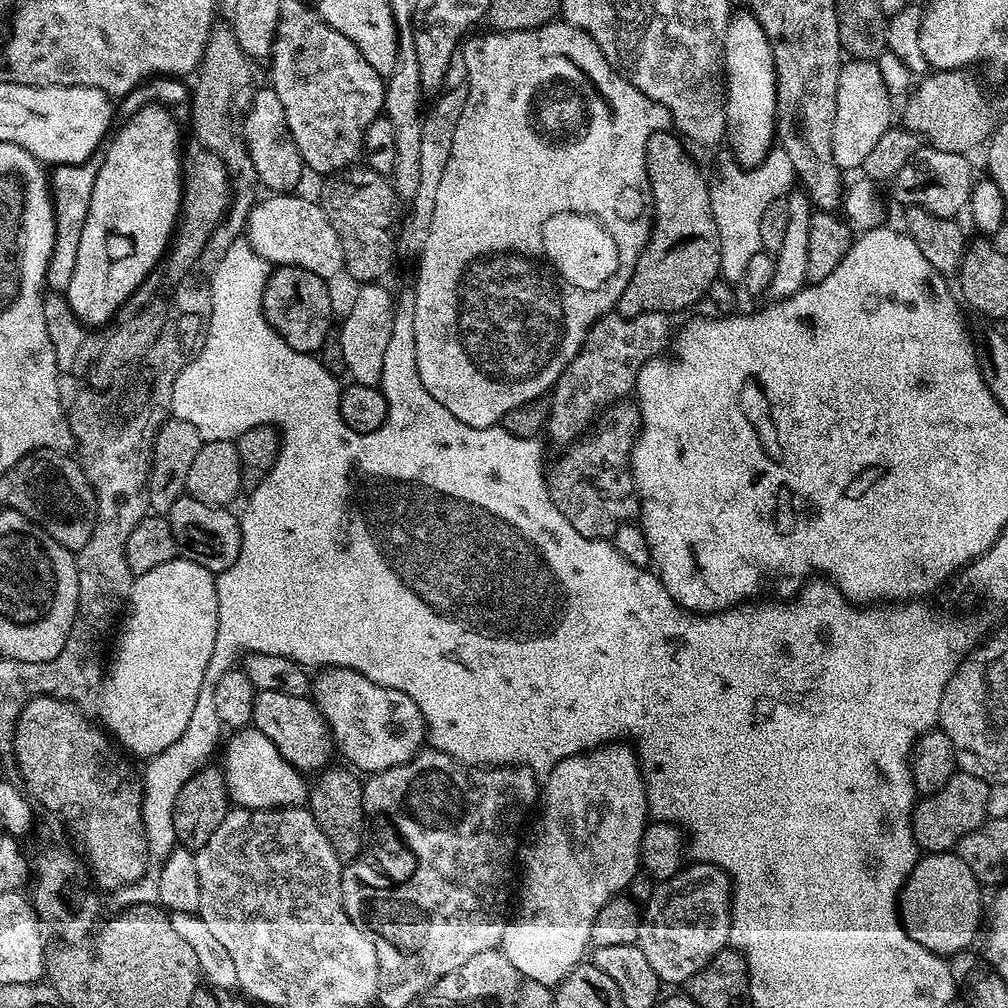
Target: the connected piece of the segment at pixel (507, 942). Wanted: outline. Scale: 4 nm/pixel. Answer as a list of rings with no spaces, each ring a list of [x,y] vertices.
[[[613,742],[602,744],[599,748],[580,753],[579,756],[567,756],[562,758],[542,780],[542,803],[539,805],[540,817],[536,820],[536,829],[532,832],[532,837],[528,840],[528,845],[521,847],[518,852],[518,864],[524,867],[524,873],[519,873],[518,888],[520,884],[520,909],[516,912],[516,920],[509,919],[504,926],[504,937],[500,943],[500,948],[506,958],[510,958],[510,963],[514,965],[514,970],[518,970],[524,980],[542,982],[549,986],[560,983],[564,977],[569,976],[573,968],[585,959],[590,948],[590,926],[594,926],[594,918],[606,902],[613,900],[615,896],[621,895],[629,887],[631,879],[636,872],[641,871],[640,843],[644,828],[650,823],[650,813],[648,811],[648,795],[644,789],[644,778],[640,771],[640,761],[636,755],[635,747],[628,742]]]

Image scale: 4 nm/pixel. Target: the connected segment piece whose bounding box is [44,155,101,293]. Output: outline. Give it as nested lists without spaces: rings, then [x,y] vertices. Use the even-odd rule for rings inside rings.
[[[94,155],[81,164],[58,164],[51,169],[54,246],[44,279],[47,287],[55,292],[63,293],[70,286],[70,274],[74,274],[74,262],[78,262],[78,242],[82,239],[82,226],[86,226],[86,214],[90,214],[90,194],[94,194],[94,178],[98,178],[100,162],[101,157]]]

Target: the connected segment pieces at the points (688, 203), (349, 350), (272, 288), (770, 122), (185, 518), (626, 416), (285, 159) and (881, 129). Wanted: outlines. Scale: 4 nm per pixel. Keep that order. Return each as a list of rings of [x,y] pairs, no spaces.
[[[675,131],[656,132],[646,142],[646,166],[652,191],[652,235],[634,266],[634,274],[622,290],[618,305],[621,316],[637,316],[643,312],[673,314],[705,299],[708,288],[721,275],[718,226],[711,210],[709,181],[704,181],[700,168],[688,157],[685,141]]]
[[[364,282],[359,285],[356,297],[352,300],[352,305],[348,308],[348,313],[344,316],[344,321],[338,324],[341,336],[343,357],[348,367],[347,375],[357,384],[371,384],[373,386],[380,384],[382,378],[382,360],[386,358],[386,345],[390,342],[390,334],[394,330],[394,314],[396,305],[394,296],[384,289],[385,285],[380,282]]]
[[[281,264],[273,267],[269,271],[268,281],[262,294],[262,310],[273,330],[294,350],[309,354],[319,353],[323,346],[323,339],[326,338],[327,331],[333,328],[332,296],[328,293],[328,284],[329,281],[325,277],[314,274],[310,270],[294,264]]]
[[[740,10],[728,21],[724,39],[724,75],[726,77],[727,143],[732,143],[731,155],[746,169],[763,162],[774,147],[776,134],[776,67],[766,30],[758,18]]]
[[[187,494],[180,496],[178,502],[174,502],[174,506],[170,506],[166,513],[170,530],[174,530],[177,549],[187,559],[206,566],[206,570],[214,574],[234,566],[242,546],[242,530],[237,513],[232,513],[232,510],[228,506],[198,502],[198,498]]]
[[[625,398],[611,405],[611,412],[612,424],[606,425],[597,436],[573,440],[546,472],[552,505],[578,534],[591,540],[608,540],[618,526],[631,524],[640,515],[640,496],[632,476],[632,446],[640,431],[640,410],[631,399]]]
[[[270,86],[260,88],[252,96],[248,104],[248,113],[244,116],[244,132],[242,128],[244,147],[248,149],[250,162],[254,162],[257,181],[268,187],[267,191],[272,194],[288,194],[300,180],[300,175],[305,175],[304,159],[298,154],[298,146],[294,146],[294,138],[290,134],[290,126],[286,126],[286,110],[282,110],[282,102],[278,94]]]
[[[849,59],[841,67],[834,114],[834,160],[841,170],[859,169],[870,155],[870,150],[878,143],[878,138],[893,127],[892,96],[884,81],[881,65],[874,60]]]

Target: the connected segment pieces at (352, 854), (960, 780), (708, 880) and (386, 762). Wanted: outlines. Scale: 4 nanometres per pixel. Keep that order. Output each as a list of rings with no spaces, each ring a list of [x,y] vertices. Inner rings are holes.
[[[329,767],[315,777],[308,793],[307,807],[318,822],[326,842],[334,846],[334,854],[342,862],[354,860],[366,843],[364,818],[364,786],[361,777],[351,767]]]
[[[958,770],[942,790],[923,797],[912,813],[912,829],[921,849],[926,852],[951,851],[966,834],[984,824],[988,818],[990,788],[984,779]]]
[[[699,862],[689,863],[669,880],[659,881],[655,885],[651,898],[642,908],[638,947],[642,950],[642,954],[646,954],[646,958],[654,966],[654,972],[665,985],[687,985],[688,979],[698,974],[698,970],[705,968],[710,958],[714,958],[714,954],[729,947],[732,893],[732,879],[721,868]]]
[[[328,666],[321,672],[324,673],[320,677],[317,675],[312,681],[311,699],[316,701],[316,709],[324,715],[324,721],[327,722],[328,728],[332,732],[332,738],[339,755],[341,752],[349,760],[345,761],[357,773],[371,774],[388,770],[406,762],[425,747],[426,729],[422,710],[418,710],[418,706],[414,702],[414,698],[410,698],[410,694],[370,682],[368,676],[356,672],[353,668]]]

